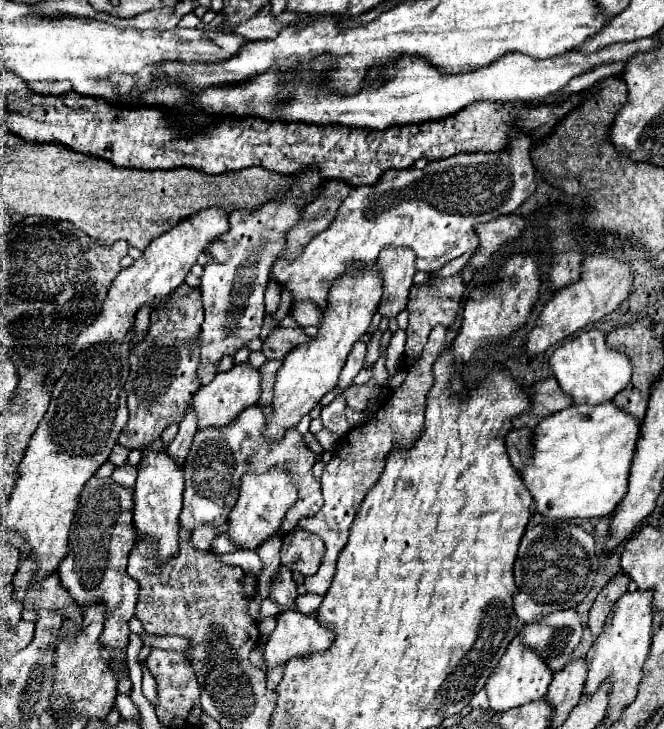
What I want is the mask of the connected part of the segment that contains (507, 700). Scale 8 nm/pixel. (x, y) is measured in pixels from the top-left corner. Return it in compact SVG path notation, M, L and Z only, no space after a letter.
M516 636L512 640L512 644L508 646L506 654L500 658L492 676L488 678L484 690L490 700L490 710L506 712L510 708L516 708L516 706L542 698L546 694L550 682L552 682L552 670L548 670L544 660L540 660L540 656L536 656L536 652L524 648L524 644L520 642L520 636Z

